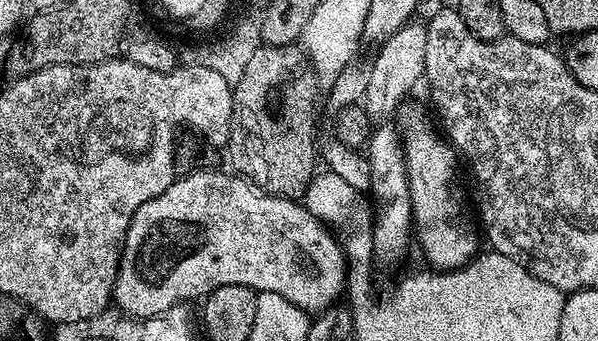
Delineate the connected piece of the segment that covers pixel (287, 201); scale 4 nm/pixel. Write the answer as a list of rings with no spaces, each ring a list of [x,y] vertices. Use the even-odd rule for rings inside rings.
[[[199,171],[189,173],[187,177],[178,177],[168,188],[156,199],[144,203],[136,215],[132,215],[132,223],[126,232],[126,239],[118,254],[118,274],[114,280],[112,301],[115,306],[123,309],[125,316],[130,319],[141,319],[143,317],[160,317],[169,314],[175,308],[177,301],[190,301],[193,297],[205,298],[207,293],[219,289],[225,285],[243,285],[258,293],[275,293],[284,295],[288,303],[300,307],[307,315],[317,315],[323,309],[330,308],[339,300],[338,297],[348,285],[348,266],[346,254],[343,253],[341,244],[333,232],[323,222],[318,221],[306,209],[305,204],[289,197],[273,197],[270,193],[264,193],[257,185],[251,183],[241,175],[229,177],[226,173],[206,173]]]

